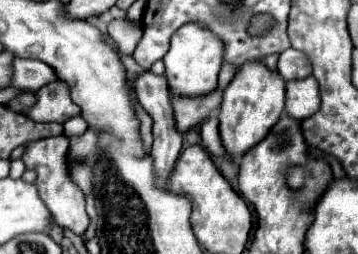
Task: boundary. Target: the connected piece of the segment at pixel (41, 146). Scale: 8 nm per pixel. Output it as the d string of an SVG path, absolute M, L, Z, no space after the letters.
M57 136L57 138L45 138L45 140L29 142L27 150L23 154L25 166L29 170L37 172L35 186L39 188L41 200L45 202L49 212L53 214L53 220L59 226L71 230L73 234L85 236L85 232L89 228L89 216L85 212L85 198L83 198L83 192L75 186L75 182L71 182L65 158L67 158L67 136Z

